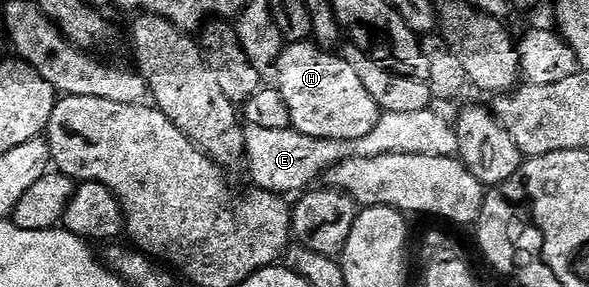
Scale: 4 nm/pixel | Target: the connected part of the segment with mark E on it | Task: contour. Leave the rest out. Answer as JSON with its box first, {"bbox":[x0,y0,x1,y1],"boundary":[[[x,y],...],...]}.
{"bbox":[244,108,457,195],"boundary":[[[432,108],[423,111],[414,111],[404,115],[394,113],[381,113],[377,119],[377,125],[367,135],[355,142],[332,141],[331,139],[315,139],[311,135],[303,135],[291,127],[288,129],[272,129],[271,127],[248,126],[245,130],[245,159],[244,164],[249,165],[249,173],[253,176],[252,184],[258,189],[278,195],[300,194],[308,190],[314,184],[313,180],[320,178],[331,167],[335,167],[348,157],[374,157],[375,155],[387,155],[388,153],[414,153],[415,155],[435,155],[436,157],[452,157],[457,152],[457,131],[452,124],[449,125],[433,113]]]}

